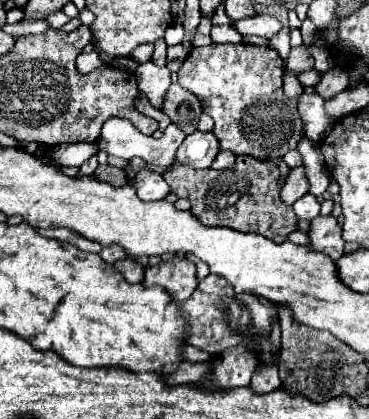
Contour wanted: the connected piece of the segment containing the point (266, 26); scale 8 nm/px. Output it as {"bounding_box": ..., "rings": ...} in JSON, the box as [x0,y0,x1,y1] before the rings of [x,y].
{"bounding_box":[232,16,282,38],"rings":[[[252,16],[252,18],[244,18],[244,20],[238,20],[238,22],[232,22],[232,26],[242,36],[256,34],[256,36],[262,36],[262,38],[272,38],[282,28],[282,24],[276,18],[272,18],[272,16]]]}

